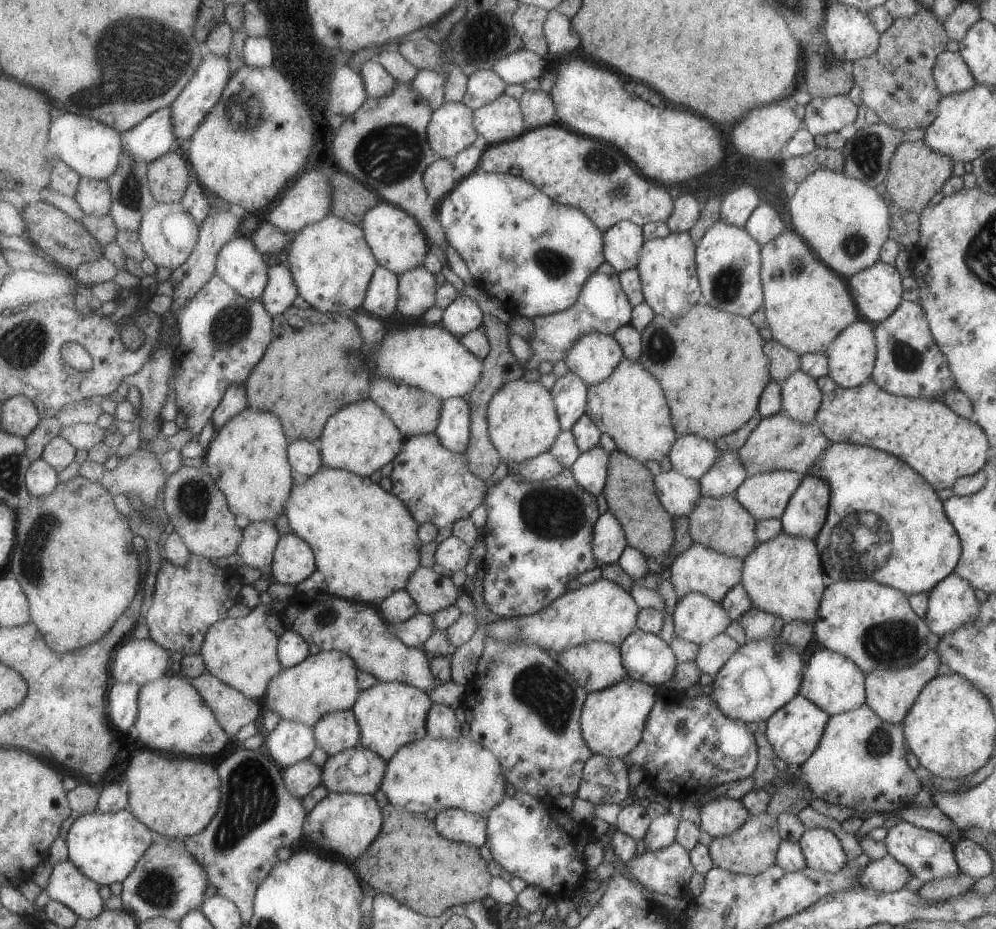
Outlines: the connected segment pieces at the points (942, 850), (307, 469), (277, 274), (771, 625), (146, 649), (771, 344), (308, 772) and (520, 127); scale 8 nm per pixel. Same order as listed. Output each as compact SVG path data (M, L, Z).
M900 820L887 830L887 836L885 836L883 844L885 844L888 855L893 856L899 864L905 866L914 878L921 880L922 884L960 874L954 858L953 844L941 834L916 828Z
M309 440L290 441L289 461L296 473L309 477L317 474L324 465L321 450Z
M271 266L269 268L269 284L263 294L262 301L273 317L289 310L299 295L290 268L285 268L285 266Z
M751 606L747 612L743 612L737 622L745 633L745 642L778 636L784 626L783 620L779 616L757 610L755 606Z
M134 637L118 648L117 657L113 660L113 679L118 682L137 682L143 686L159 680L159 678L164 678L169 672L169 657L171 658L169 653L153 638L139 639Z
M770 339L762 345L762 352L770 361L769 376L777 382L784 380L797 370L800 370L800 357L778 344L775 340Z
M311 760L297 762L283 770L286 787L297 798L309 797L320 785L323 785L323 767L315 766Z
M502 93L489 105L472 112L473 128L489 145L500 144L521 137L527 130L520 104L515 98Z

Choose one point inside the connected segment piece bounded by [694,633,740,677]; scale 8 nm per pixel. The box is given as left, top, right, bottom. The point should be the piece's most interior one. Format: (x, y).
(711, 655)

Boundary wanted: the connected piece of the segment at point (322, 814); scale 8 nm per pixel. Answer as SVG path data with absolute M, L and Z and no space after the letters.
M332 792L308 814L304 826L304 843L343 857L354 865L359 856L365 854L365 850L379 838L384 823L382 808L379 808L375 796Z

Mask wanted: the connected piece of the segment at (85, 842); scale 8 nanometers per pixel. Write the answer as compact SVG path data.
M100 809L93 814L83 814L72 824L67 835L67 846L69 848L69 858L84 872L88 878L103 886L111 886L115 882L123 883L133 870L137 869L137 864L141 858L145 857L149 848L155 844L158 835L151 831L132 811L119 810L114 814L104 814Z

